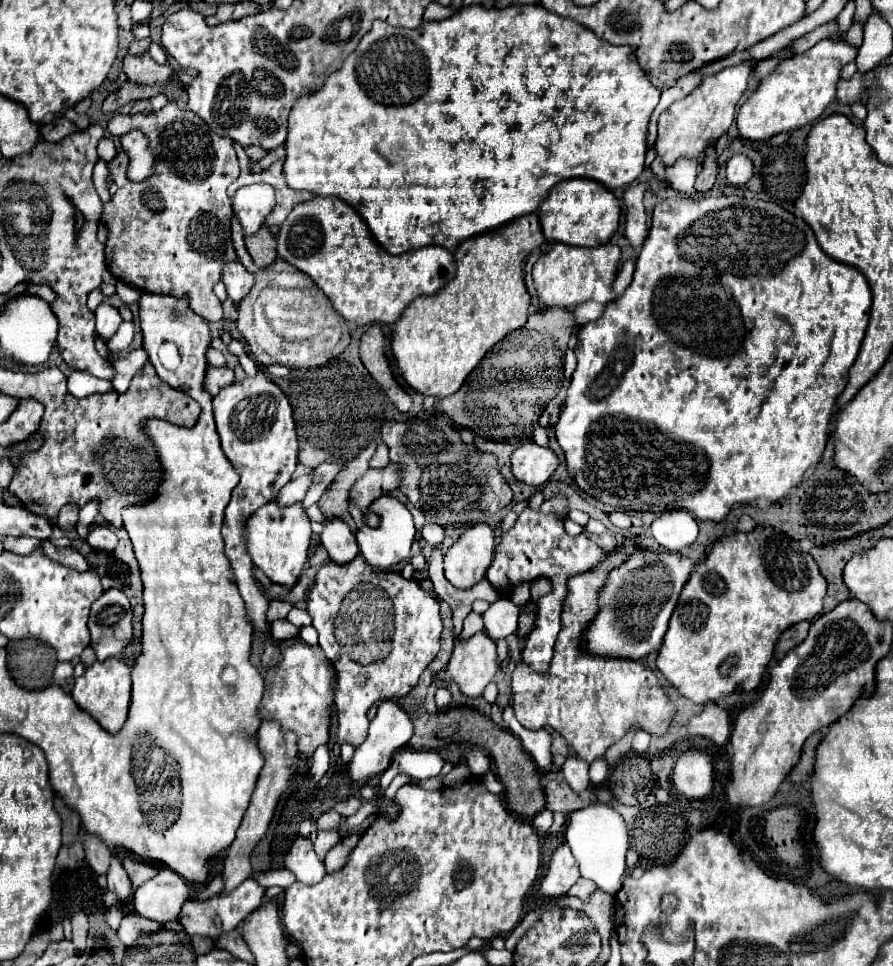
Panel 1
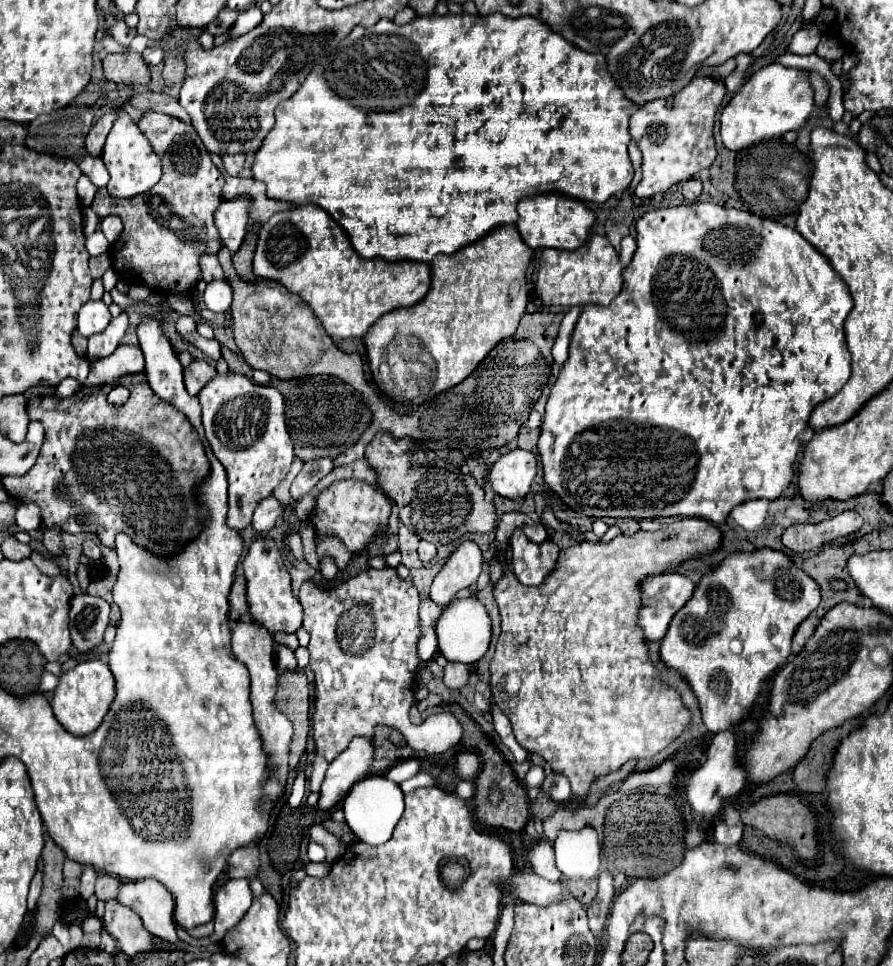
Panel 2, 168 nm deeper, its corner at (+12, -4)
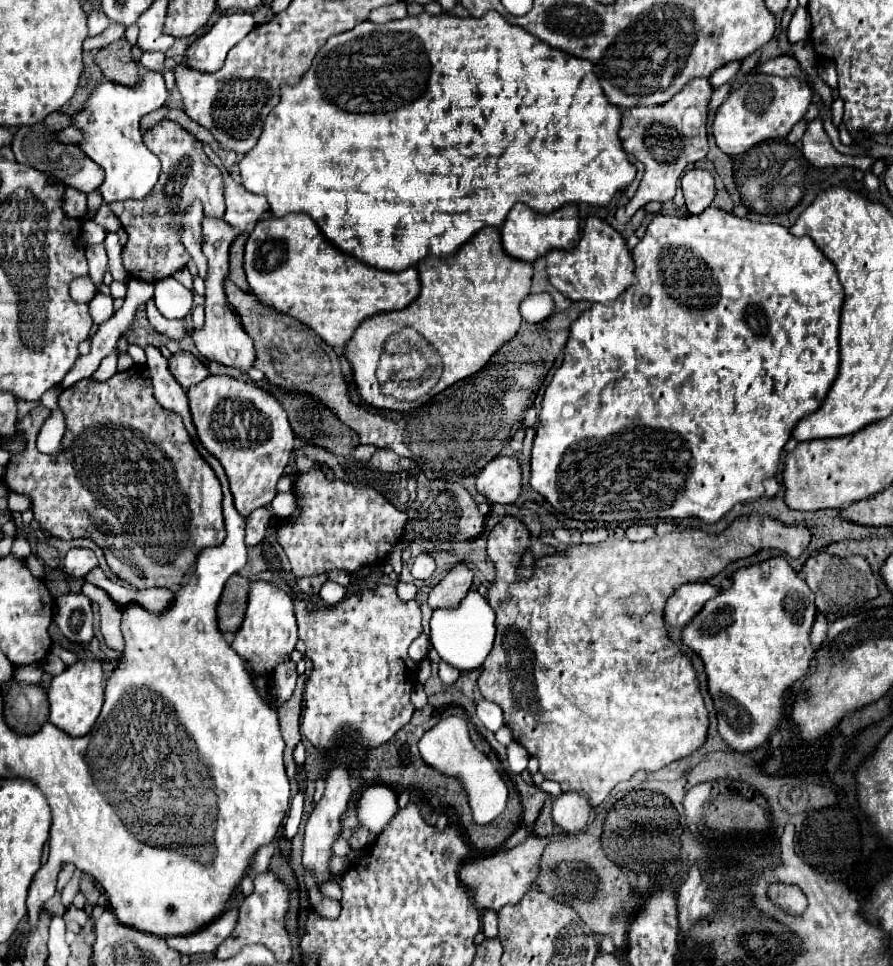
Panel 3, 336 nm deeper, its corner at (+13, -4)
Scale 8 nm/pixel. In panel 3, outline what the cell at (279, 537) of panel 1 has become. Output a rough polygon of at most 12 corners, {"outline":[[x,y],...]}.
{"outline":[[251,583],[231,647],[269,677],[297,643],[293,599]]}

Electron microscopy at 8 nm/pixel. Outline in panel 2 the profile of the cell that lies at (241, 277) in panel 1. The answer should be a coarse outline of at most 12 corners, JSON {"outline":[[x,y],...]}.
{"outline":[[202,255],[206,283],[226,279],[216,255]]}

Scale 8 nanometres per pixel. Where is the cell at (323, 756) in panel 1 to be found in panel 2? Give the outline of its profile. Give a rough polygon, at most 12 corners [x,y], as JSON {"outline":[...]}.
{"outline":[[300,771],[292,793],[288,797],[290,807],[302,803],[306,791],[306,775]]}

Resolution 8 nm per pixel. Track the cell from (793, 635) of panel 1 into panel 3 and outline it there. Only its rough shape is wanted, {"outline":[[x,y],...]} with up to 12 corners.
{"outline":[[819,613],[811,631],[811,641],[819,647],[827,637],[827,619]]}

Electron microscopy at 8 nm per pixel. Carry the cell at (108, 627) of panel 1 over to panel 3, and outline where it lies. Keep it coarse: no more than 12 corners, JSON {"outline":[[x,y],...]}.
{"outline":[[55,599],[55,623],[73,643],[93,639],[91,601]]}

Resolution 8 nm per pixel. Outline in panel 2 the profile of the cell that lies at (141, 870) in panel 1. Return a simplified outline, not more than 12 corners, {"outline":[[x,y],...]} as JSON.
{"outline":[[100,875],[96,895],[102,901],[118,895],[122,881],[114,875]]}

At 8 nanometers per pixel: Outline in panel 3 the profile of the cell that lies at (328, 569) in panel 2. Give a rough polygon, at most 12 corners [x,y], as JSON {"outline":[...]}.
{"outline":[[333,583],[321,587],[319,597],[327,605],[339,603],[347,589]]}

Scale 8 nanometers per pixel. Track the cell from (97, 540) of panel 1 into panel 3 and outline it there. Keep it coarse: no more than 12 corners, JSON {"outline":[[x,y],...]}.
{"outline":[[71,549],[63,561],[65,573],[75,579],[97,567],[91,549]]}

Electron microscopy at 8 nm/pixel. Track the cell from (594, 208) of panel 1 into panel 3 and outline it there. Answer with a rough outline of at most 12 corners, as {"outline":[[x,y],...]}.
{"outline":[[517,203],[501,227],[501,247],[533,263],[579,243],[573,203],[541,215]]}

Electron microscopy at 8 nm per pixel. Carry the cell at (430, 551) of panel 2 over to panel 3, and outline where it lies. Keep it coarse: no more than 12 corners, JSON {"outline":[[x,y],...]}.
{"outline":[[429,553],[415,557],[413,579],[427,581],[435,571]]}

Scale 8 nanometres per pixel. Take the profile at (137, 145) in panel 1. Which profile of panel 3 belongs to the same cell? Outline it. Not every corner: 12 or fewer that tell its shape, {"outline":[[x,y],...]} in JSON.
{"outline":[[161,73],[103,79],[73,125],[105,171],[105,203],[143,199],[161,171],[139,121],[167,99]]}

